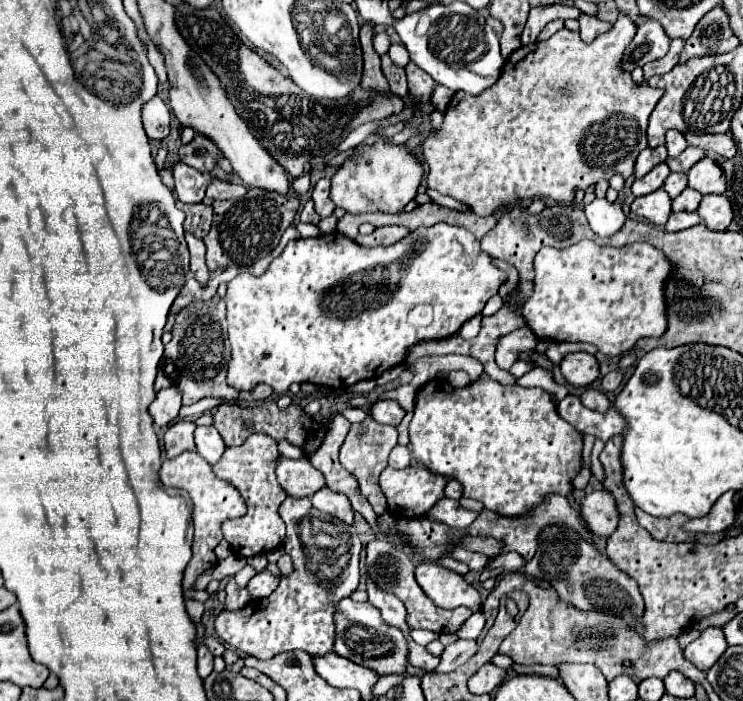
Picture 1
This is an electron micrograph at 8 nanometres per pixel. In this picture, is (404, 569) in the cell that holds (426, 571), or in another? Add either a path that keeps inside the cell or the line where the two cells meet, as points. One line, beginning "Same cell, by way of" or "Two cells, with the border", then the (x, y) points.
Two cells, with the border (416, 563), (416, 581), (434, 605), (449, 610), (464, 606), (471, 609), (473, 613)

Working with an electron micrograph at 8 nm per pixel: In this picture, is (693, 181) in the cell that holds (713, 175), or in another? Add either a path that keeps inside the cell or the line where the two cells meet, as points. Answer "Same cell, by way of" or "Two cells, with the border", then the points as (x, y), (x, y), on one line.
Same cell, by way of (703, 176)

